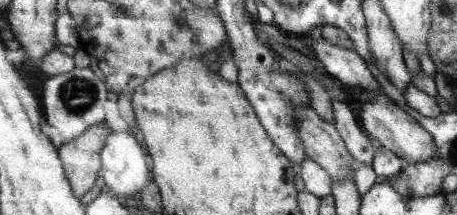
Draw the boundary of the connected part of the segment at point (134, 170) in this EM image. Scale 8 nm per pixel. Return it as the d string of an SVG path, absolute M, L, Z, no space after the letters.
M112 132L101 150L101 175L104 186L117 197L134 197L148 181L148 165L144 165L144 153L140 145L127 132Z

